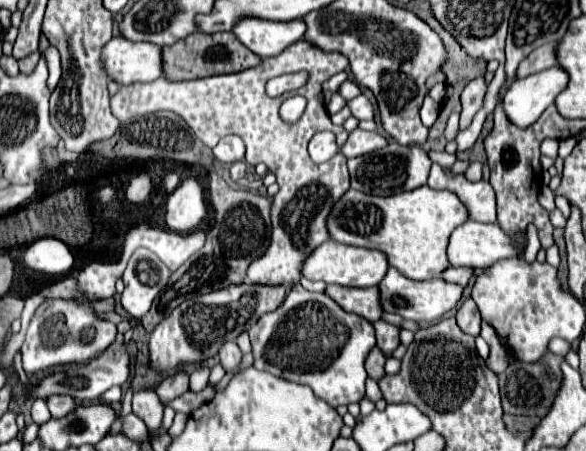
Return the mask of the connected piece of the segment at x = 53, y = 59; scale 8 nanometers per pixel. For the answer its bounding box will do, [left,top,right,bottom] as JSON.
[43,47,61,91]

